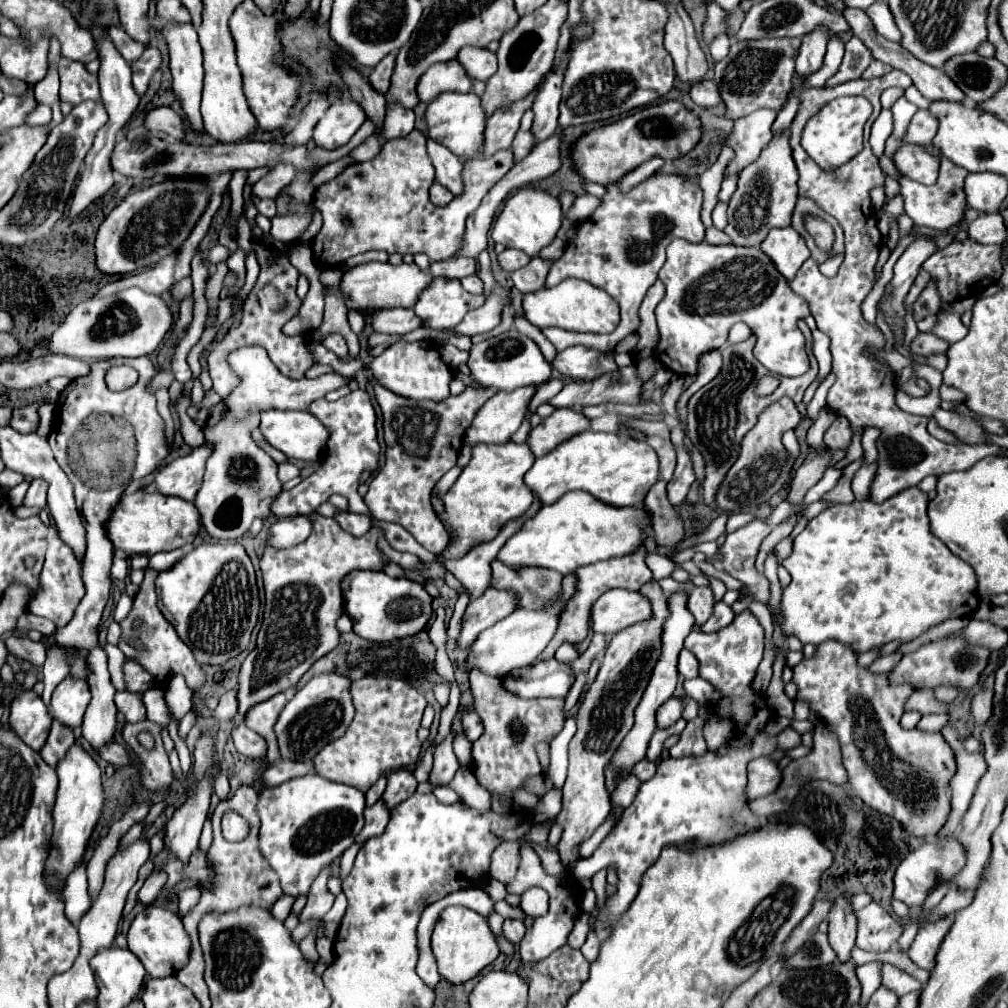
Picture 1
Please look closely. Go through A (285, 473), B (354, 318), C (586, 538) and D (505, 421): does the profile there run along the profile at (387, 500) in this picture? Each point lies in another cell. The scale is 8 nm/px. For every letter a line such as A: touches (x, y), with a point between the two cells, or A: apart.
A: apart
B: apart
C: apart
D: touches (474, 417)

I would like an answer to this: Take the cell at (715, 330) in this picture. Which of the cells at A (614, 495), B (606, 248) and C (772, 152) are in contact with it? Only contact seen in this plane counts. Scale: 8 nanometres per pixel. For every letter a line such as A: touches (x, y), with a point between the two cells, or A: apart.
A: apart
B: touches (667, 248)
C: touches (744, 246)

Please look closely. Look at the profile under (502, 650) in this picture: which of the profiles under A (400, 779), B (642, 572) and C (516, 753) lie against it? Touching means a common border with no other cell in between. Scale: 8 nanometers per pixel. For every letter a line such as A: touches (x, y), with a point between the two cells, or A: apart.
A: apart
B: touches (557, 619)
C: touches (485, 674)

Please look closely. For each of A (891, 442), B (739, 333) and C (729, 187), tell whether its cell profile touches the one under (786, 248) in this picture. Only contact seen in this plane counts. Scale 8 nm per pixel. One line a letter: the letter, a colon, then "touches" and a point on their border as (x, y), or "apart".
A: touches (798, 270)
B: apart
C: apart

